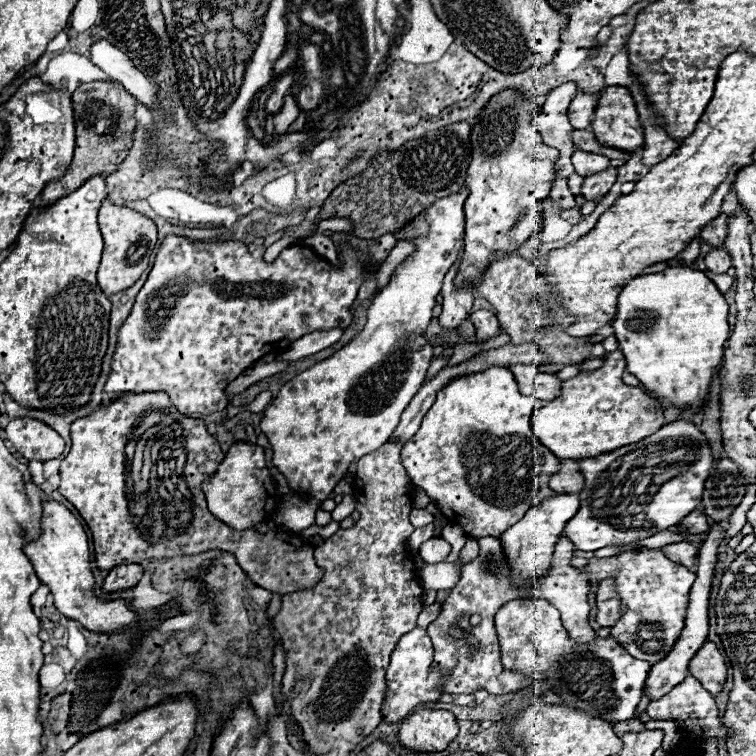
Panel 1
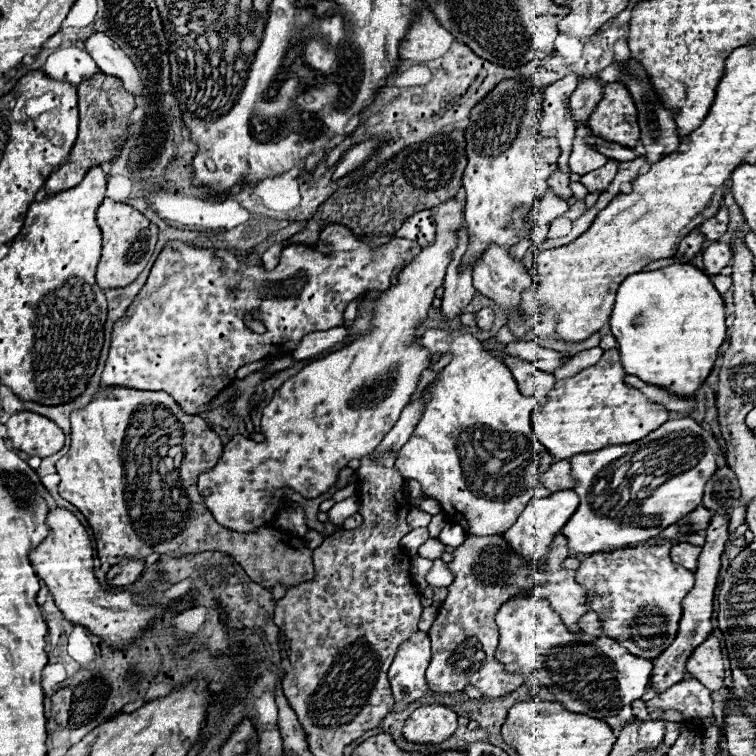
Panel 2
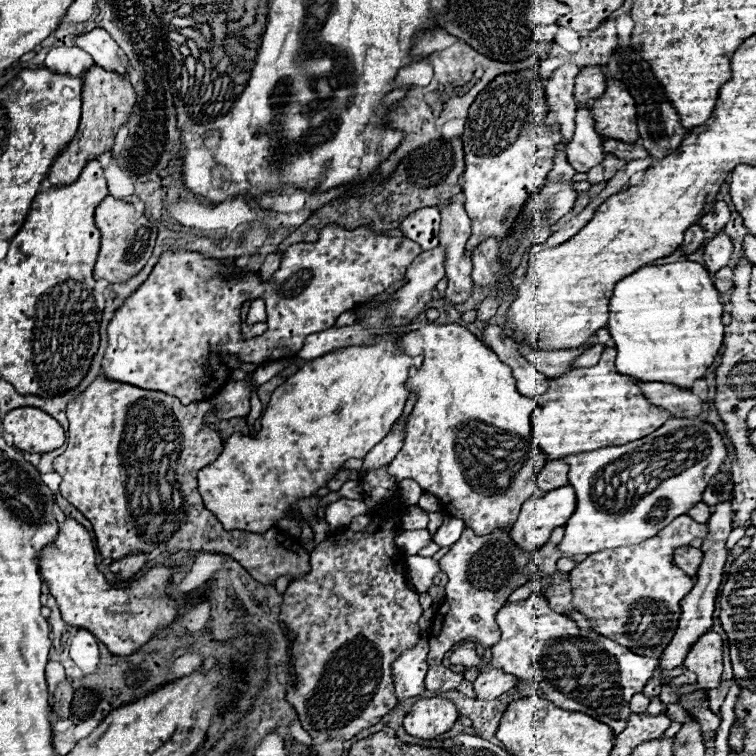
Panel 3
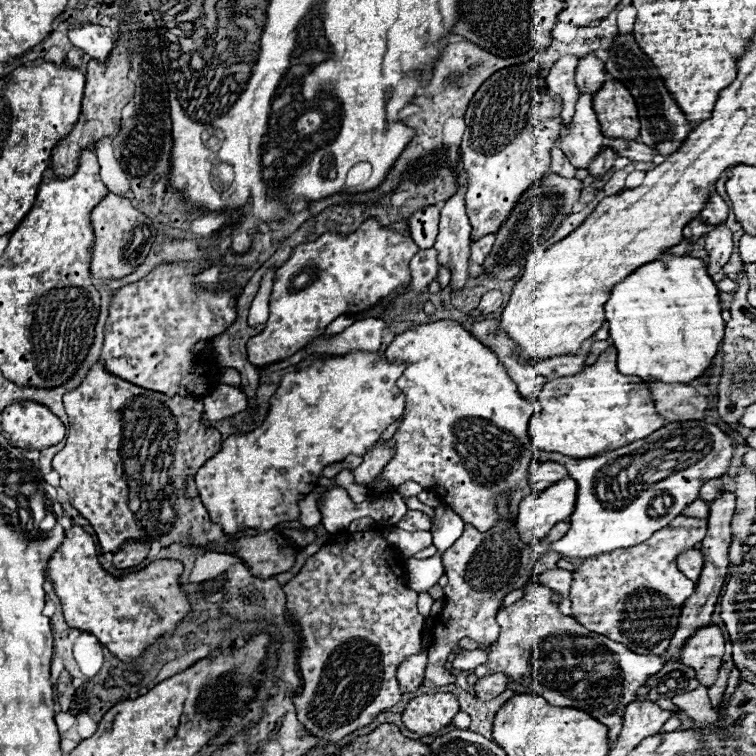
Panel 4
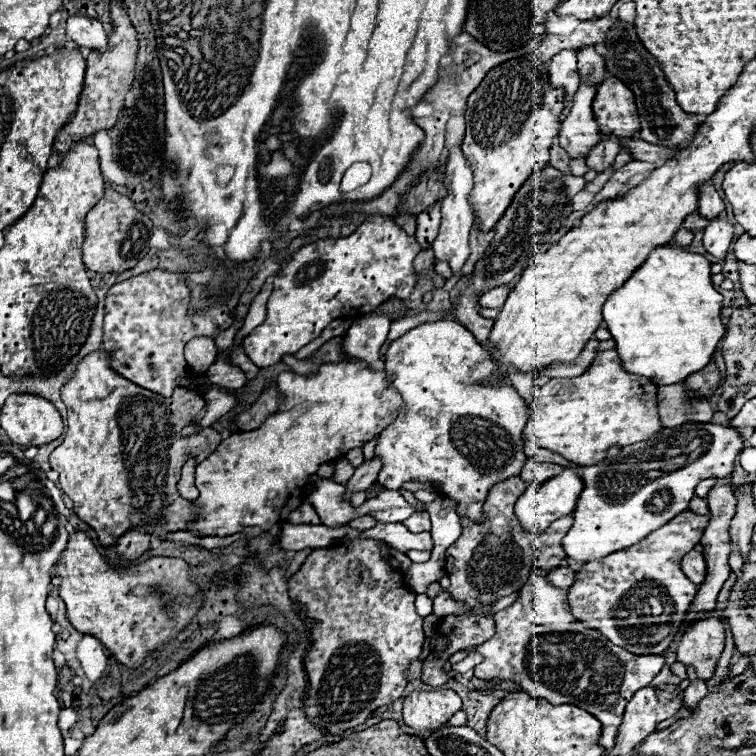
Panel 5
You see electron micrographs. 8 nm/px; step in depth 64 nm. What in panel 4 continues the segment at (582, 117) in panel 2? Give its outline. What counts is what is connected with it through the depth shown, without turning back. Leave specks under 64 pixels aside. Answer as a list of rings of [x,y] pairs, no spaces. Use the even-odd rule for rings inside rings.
[[[584,56],[578,60],[578,70],[576,70],[576,84],[580,92],[598,92],[598,88],[604,84],[606,72],[604,72],[604,62],[596,56]]]

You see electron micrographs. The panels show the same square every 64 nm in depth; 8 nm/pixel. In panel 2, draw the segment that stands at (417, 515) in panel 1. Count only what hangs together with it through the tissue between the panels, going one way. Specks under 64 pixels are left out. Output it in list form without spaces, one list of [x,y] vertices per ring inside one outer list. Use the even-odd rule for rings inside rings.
[[[410,508],[408,512],[408,526],[410,528],[424,528],[430,524],[430,514],[428,512],[422,512],[420,508]]]

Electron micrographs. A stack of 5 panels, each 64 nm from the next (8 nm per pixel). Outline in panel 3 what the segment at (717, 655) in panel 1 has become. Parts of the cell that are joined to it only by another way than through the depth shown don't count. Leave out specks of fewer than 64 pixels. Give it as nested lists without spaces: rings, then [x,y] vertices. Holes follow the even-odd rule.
[[[704,632],[688,650],[684,666],[698,676],[698,686],[704,690],[716,688],[722,676],[722,638],[718,632]]]

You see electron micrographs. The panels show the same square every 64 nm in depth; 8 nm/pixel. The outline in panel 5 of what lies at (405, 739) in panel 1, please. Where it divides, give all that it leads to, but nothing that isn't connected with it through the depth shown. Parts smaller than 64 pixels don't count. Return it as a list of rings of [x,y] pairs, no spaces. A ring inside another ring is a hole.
[[[414,690],[404,698],[404,722],[416,730],[436,730],[462,708],[462,700],[454,690]]]

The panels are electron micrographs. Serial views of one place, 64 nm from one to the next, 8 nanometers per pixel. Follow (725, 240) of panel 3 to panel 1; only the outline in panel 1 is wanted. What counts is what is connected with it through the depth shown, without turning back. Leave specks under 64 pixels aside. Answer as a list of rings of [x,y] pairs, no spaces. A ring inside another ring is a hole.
[[[710,248],[710,252],[704,258],[706,270],[714,272],[714,274],[724,274],[730,268],[730,256],[724,248]]]

